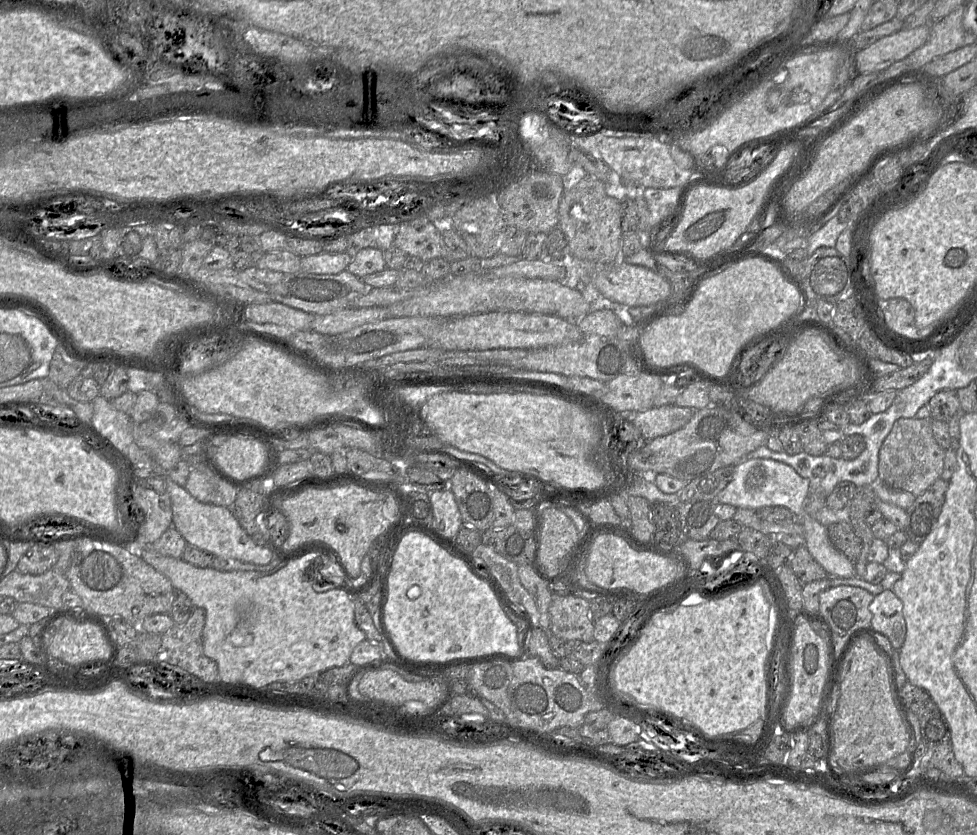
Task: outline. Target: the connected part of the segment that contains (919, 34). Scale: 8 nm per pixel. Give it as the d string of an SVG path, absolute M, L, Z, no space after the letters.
M927 23L914 29L901 29L855 51L855 74L882 71L903 60L927 41L930 27Z

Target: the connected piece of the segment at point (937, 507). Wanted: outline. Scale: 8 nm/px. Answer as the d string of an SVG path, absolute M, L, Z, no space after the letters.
M938 478L906 510L908 525L905 532L909 540L922 543L931 532L945 502L948 485L949 481Z

